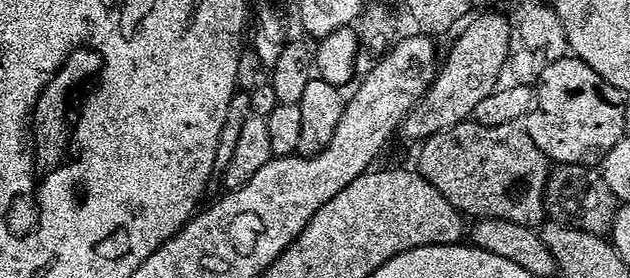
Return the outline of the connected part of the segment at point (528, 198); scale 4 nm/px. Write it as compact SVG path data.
M466 120L447 128L438 134L432 134L420 143L421 155L415 163L416 169L462 215L479 218L498 218L499 220L515 220L515 224L536 227L546 221L545 213L545 184L549 181L549 171L551 169L550 159L545 157L545 153L531 140L528 130L524 125L517 122L500 124L488 127L474 120Z

